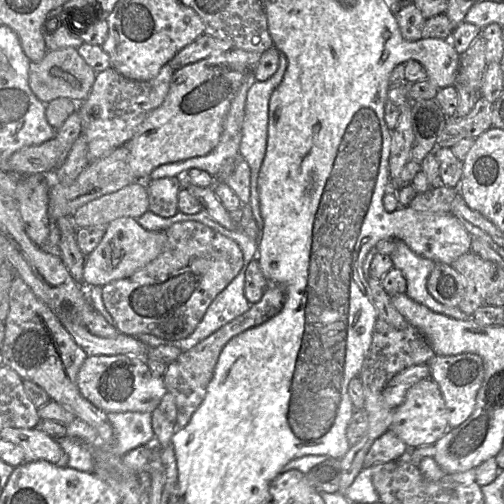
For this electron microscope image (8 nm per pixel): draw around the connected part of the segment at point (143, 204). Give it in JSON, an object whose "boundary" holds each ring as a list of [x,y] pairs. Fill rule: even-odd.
{"boundary":[[[133,181],[79,207],[73,215],[78,228],[107,226],[120,217],[137,219],[149,210],[146,181]]]}

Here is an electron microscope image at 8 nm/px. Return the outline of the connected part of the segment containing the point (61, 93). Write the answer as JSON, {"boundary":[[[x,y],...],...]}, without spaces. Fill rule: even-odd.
{"boundary":[[[67,47],[47,51],[40,62],[31,63],[29,69],[29,86],[35,96],[44,104],[60,97],[69,98],[80,103],[89,95],[96,74],[80,56],[76,48]]]}

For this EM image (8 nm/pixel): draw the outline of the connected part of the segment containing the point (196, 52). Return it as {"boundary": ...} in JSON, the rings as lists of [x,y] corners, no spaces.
{"boundary":[[[203,34],[191,44],[181,49],[168,62],[168,65],[177,70],[188,64],[198,62],[211,55],[216,55],[230,49],[233,49],[231,42]]]}

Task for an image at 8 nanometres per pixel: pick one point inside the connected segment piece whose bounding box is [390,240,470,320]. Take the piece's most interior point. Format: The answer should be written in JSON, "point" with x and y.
{"point":[416,269]}

